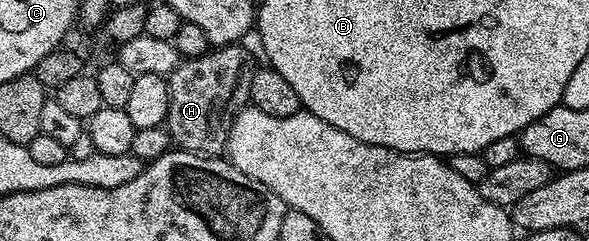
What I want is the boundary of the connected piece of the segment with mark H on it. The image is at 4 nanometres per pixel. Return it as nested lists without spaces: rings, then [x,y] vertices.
[[[242,43],[220,45],[199,57],[188,57],[172,73],[168,73],[169,111],[165,122],[172,142],[187,153],[199,153],[203,157],[217,157],[226,150],[227,136],[235,116],[248,108],[251,100],[251,84],[257,68],[257,62],[245,51]]]

